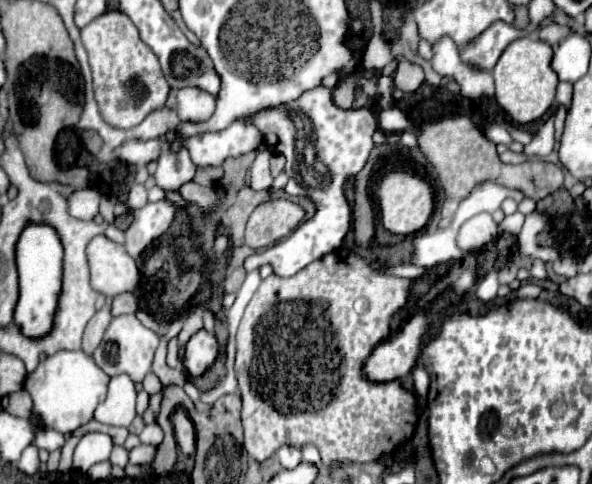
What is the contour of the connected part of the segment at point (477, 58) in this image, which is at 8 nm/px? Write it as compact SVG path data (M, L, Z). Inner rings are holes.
M496 22L492 24L488 30L484 30L472 44L460 48L460 54L462 54L462 60L476 66L476 68L482 68L482 70L492 70L494 64L498 62L500 54L504 52L504 48L520 38L528 34L526 30L518 30L510 24L504 24L504 22Z

